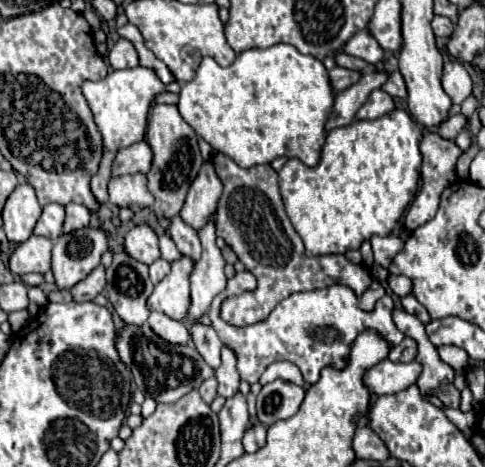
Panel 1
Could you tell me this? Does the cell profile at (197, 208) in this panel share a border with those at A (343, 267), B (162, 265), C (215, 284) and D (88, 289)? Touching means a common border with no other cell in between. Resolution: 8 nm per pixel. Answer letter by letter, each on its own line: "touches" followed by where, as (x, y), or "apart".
A: touches (221, 182)
B: apart
C: touches (205, 221)
D: apart

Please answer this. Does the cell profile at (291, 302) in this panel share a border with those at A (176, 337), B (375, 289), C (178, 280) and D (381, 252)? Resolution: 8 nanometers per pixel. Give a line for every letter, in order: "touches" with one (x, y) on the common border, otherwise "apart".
A: apart
B: touches (374, 306)
C: apart
D: apart

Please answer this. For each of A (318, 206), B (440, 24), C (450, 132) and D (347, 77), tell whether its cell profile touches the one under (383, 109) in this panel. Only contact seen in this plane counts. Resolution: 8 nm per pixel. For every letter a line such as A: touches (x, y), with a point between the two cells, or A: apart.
A: touches (375, 118)
B: apart
C: apart
D: apart

